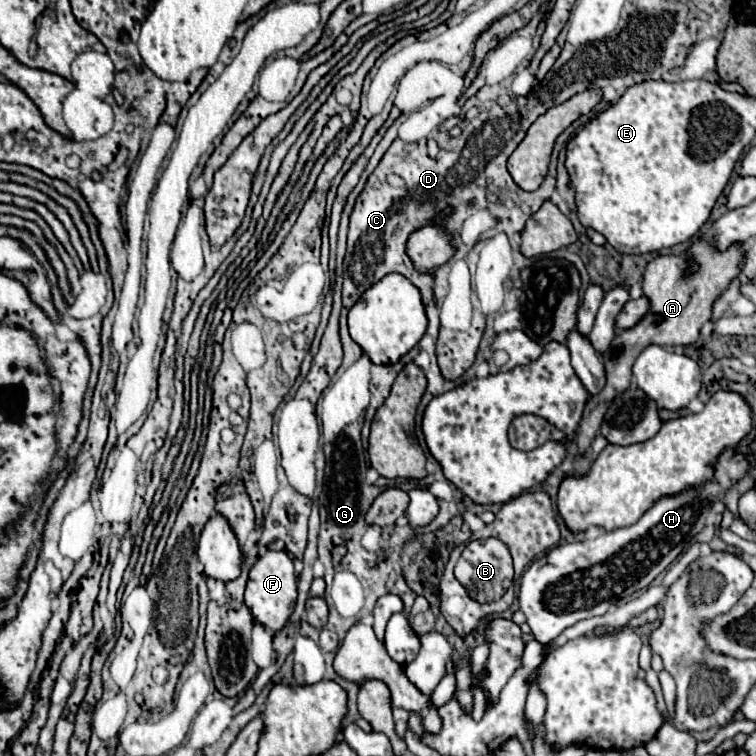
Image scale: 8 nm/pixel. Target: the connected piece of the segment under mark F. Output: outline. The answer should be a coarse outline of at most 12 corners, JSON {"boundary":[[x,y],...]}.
{"boundary":[[285,550],[249,572],[245,604],[277,632],[293,614],[297,576]]}

